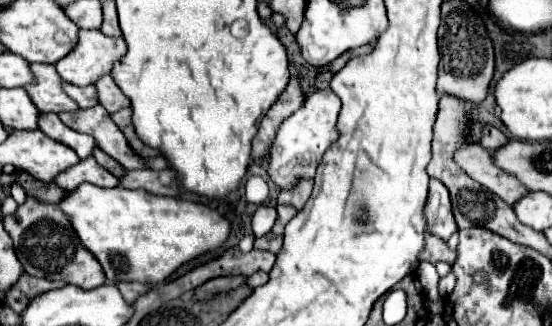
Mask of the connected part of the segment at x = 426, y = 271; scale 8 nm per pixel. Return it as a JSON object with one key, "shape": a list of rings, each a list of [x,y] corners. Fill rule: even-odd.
{"shape":[[[424,261],[424,263],[418,265],[416,275],[418,275],[418,279],[420,279],[422,287],[424,287],[426,297],[428,297],[430,301],[434,301],[434,303],[442,301],[442,297],[438,295],[438,273],[436,273],[436,267],[434,267],[432,263],[426,263],[426,261]]]}

